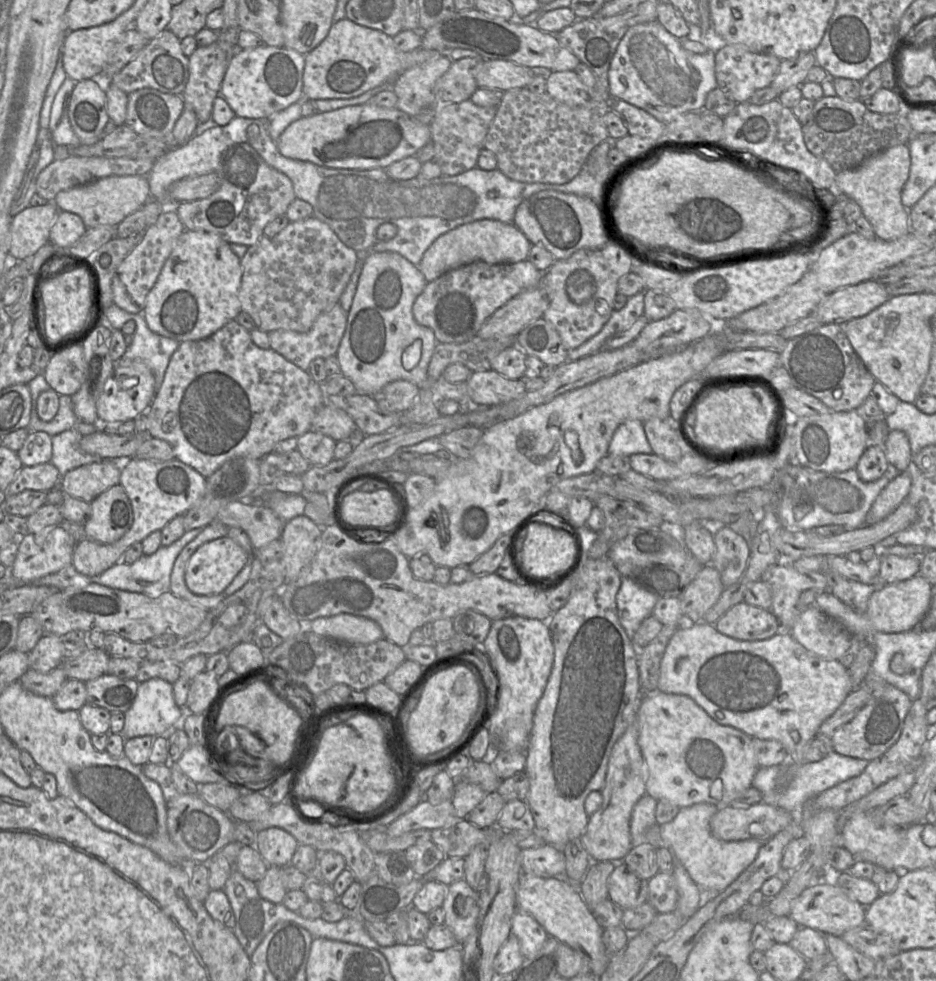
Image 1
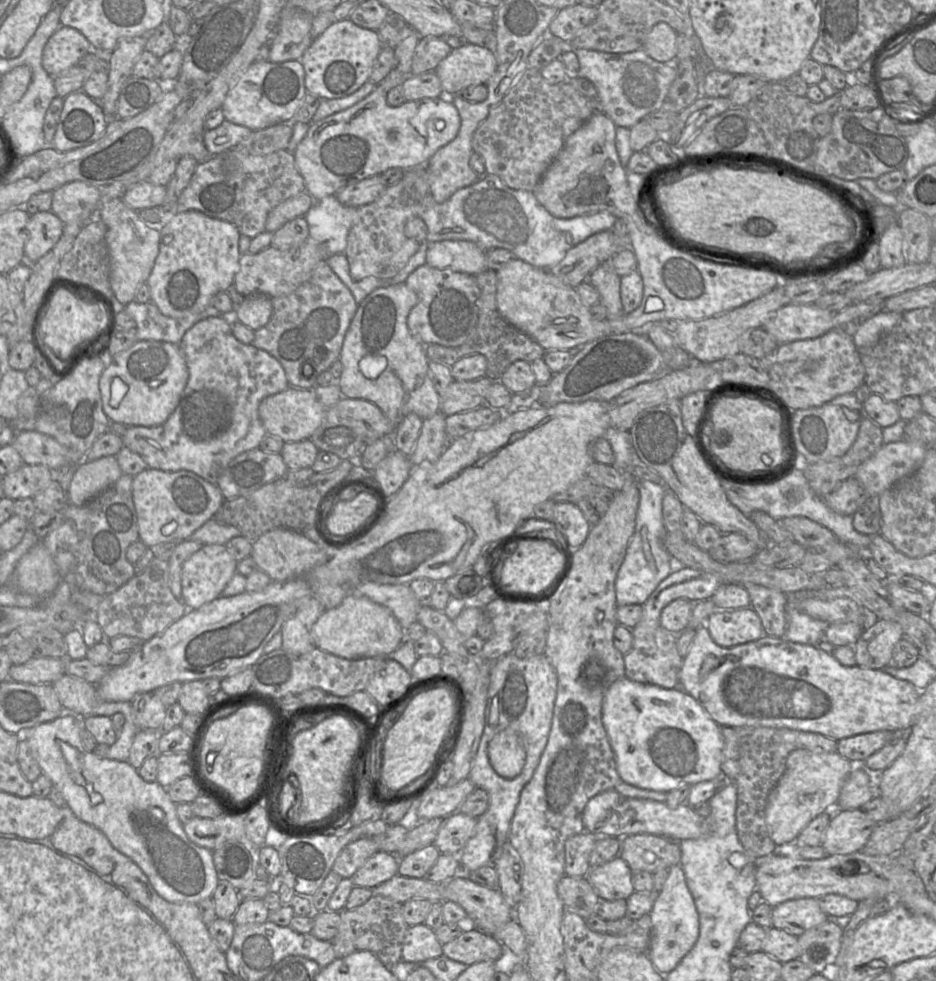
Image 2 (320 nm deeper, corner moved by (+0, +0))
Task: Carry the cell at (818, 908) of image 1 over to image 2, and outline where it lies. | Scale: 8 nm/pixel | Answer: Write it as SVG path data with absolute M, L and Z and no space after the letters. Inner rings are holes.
M802 897L787 900L772 908L772 926L799 936L829 919L821 910L817 898Z

